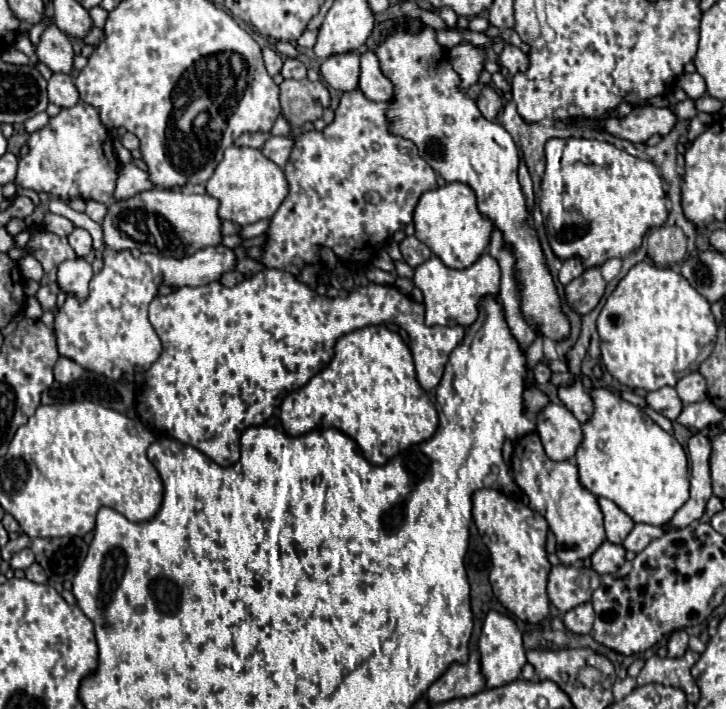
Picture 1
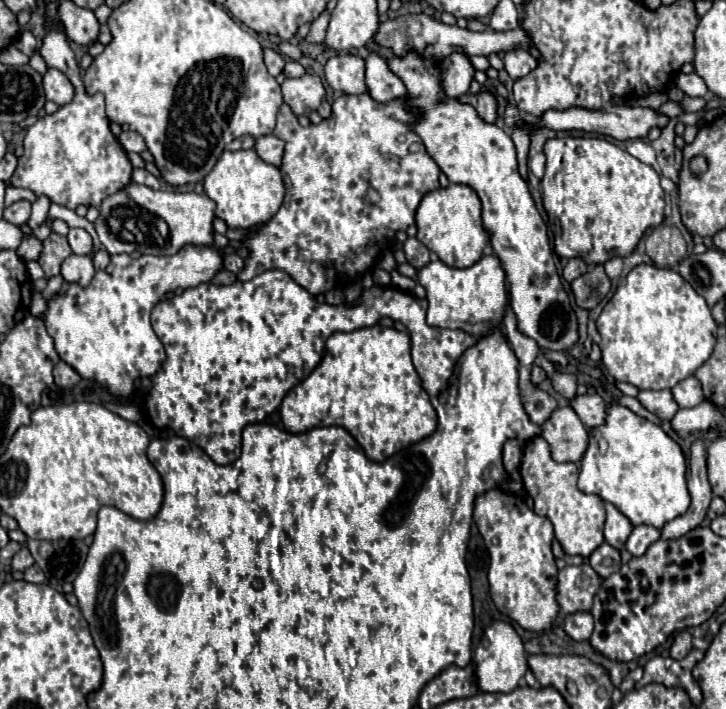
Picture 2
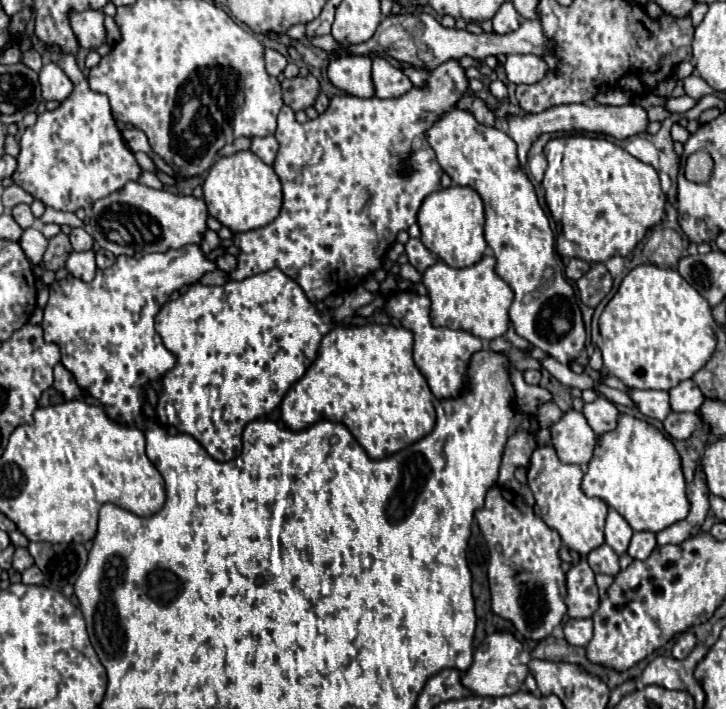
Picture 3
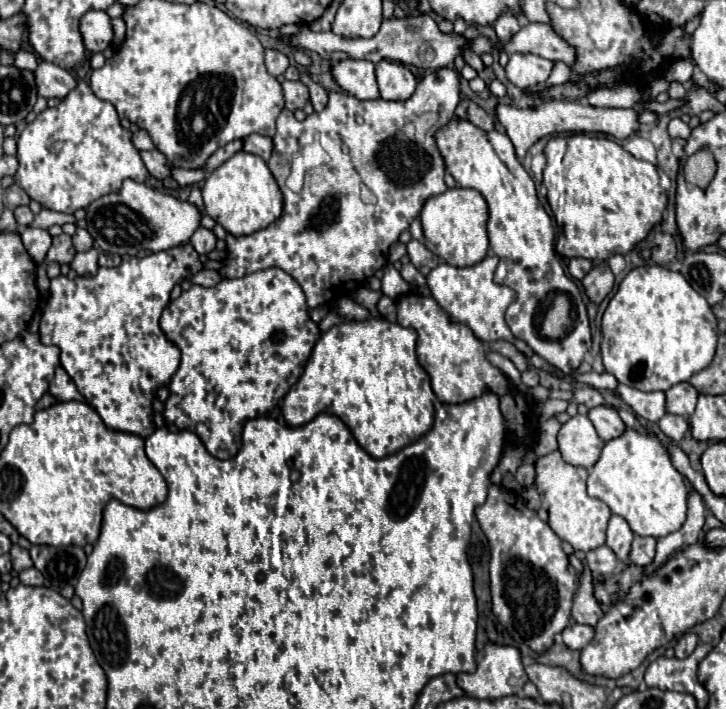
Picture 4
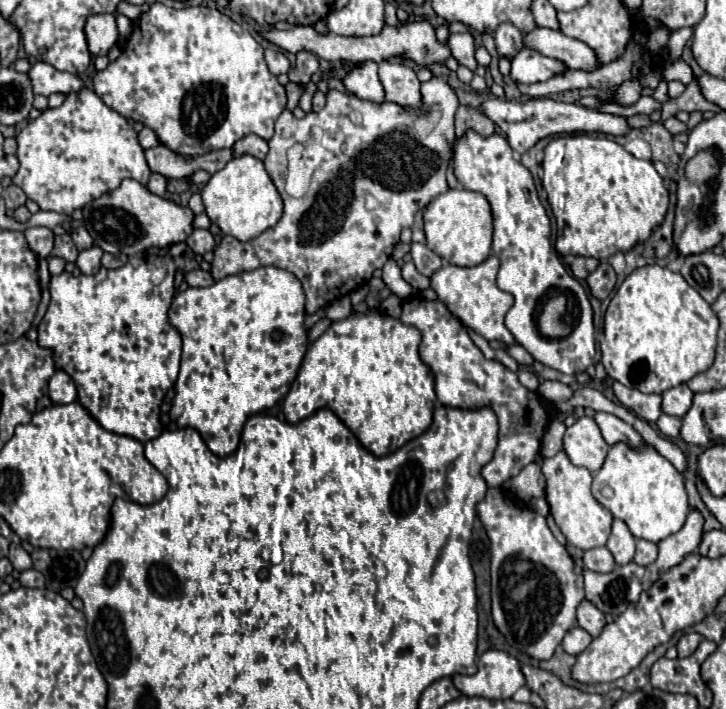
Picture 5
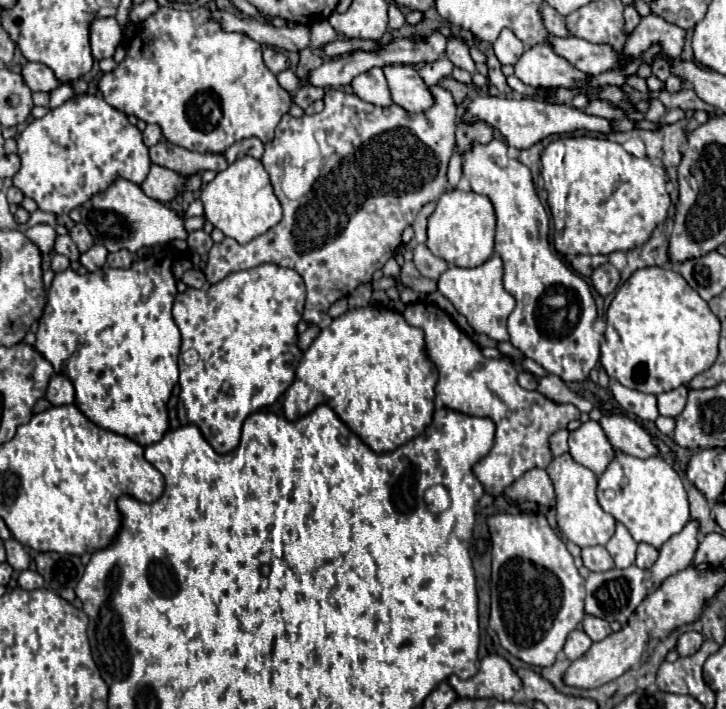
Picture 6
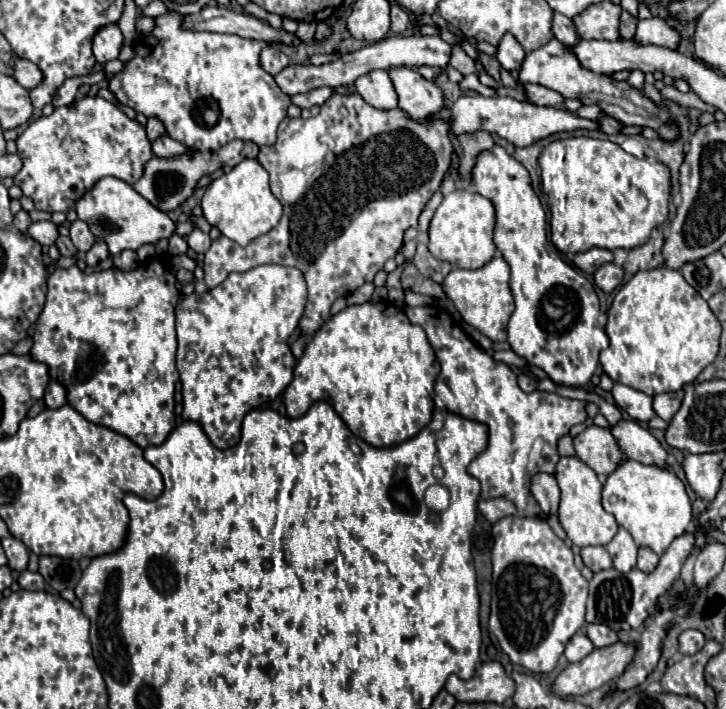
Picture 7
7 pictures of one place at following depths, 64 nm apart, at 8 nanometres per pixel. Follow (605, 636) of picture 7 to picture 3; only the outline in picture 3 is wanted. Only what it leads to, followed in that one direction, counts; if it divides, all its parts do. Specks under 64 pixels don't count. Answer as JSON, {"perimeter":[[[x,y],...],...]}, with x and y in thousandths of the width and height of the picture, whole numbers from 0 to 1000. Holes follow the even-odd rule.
{"perimeter":[[[799,790],[780,807],[780,858],[785,872],[815,872],[824,858],[824,829],[818,807],[807,790]]]}

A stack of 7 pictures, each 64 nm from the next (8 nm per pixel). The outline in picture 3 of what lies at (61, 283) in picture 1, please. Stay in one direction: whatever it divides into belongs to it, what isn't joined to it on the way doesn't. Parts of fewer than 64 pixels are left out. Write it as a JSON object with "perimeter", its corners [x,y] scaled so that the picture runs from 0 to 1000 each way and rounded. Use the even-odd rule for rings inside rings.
{"perimeter":[[[99,355],[94,361],[91,375],[88,375],[102,392],[110,392],[116,398],[127,395],[132,386],[132,370],[129,370],[129,355]]]}

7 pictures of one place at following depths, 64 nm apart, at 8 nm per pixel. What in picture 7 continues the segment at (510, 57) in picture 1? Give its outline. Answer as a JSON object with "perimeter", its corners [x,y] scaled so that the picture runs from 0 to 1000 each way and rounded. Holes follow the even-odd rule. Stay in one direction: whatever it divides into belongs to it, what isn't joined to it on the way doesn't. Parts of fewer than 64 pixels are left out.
{"perimeter":[[[766,54],[749,62],[749,68],[741,68],[725,76],[713,99],[713,113],[719,118],[752,121],[758,127],[771,130],[777,138],[796,138],[802,141],[802,147],[824,147],[837,164],[848,166],[860,178],[876,175],[876,178],[901,181],[915,197],[928,197],[934,192],[934,183],[923,169],[920,152],[906,152],[898,141],[893,141],[882,127],[871,124],[865,116],[846,116],[835,104],[818,104],[818,102],[810,102],[807,96],[799,96],[799,87],[793,85],[793,79],[788,79],[788,73],[782,73],[782,68]]]}

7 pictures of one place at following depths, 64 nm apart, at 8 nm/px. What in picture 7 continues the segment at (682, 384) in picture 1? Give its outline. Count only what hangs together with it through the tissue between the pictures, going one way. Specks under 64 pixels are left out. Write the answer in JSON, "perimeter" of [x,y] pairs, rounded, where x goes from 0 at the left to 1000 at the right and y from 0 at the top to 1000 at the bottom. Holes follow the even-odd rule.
{"perimeter":[[[917,553],[917,556],[906,556],[901,561],[901,578],[909,590],[915,592],[926,592],[926,587],[934,581],[937,570],[939,570],[942,556],[939,553]]]}

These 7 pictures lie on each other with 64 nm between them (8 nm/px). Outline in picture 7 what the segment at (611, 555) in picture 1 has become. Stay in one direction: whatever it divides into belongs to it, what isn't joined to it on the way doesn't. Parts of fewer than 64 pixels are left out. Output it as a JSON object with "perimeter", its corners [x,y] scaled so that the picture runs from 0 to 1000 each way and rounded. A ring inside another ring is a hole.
{"perimeter":[[[832,770],[802,773],[802,790],[804,790],[804,798],[810,798],[815,807],[843,801],[843,787],[837,784],[837,776]]]}

